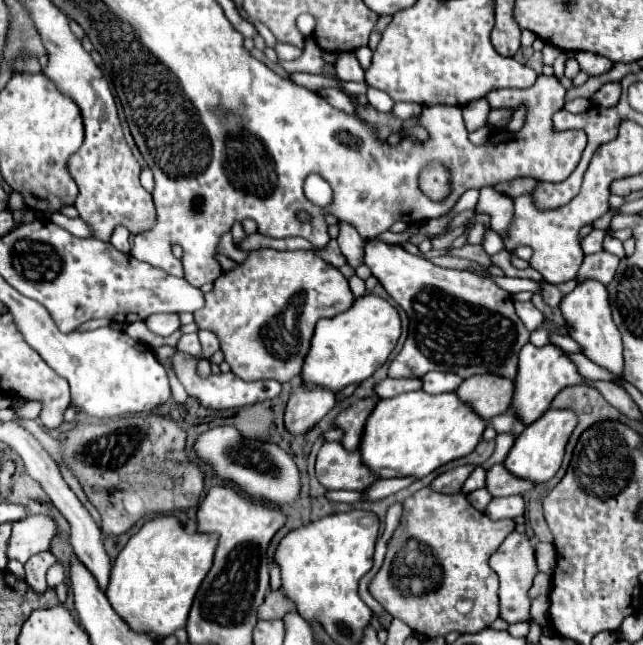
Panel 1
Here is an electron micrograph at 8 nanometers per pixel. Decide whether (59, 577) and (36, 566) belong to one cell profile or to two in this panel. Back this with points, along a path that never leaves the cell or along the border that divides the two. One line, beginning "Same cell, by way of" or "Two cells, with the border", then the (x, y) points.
Two cells, with the border (49, 587), (49, 585), (47, 585), (47, 571), (55, 563), (58, 562)

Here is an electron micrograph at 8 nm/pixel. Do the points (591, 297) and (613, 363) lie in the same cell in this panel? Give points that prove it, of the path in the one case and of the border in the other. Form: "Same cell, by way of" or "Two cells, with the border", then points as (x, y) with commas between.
Same cell, by way of (593, 316), (604, 349)

